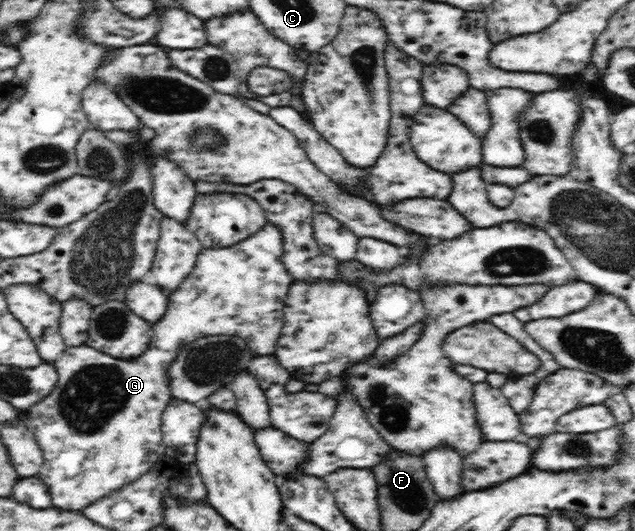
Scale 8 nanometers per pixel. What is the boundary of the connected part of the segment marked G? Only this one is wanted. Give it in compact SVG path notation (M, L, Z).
M272 222L230 247L202 249L192 273L178 289L168 293L168 309L164 317L152 324L150 348L137 359L118 360L86 344L67 347L64 355L52 364L58 373L54 391L28 408L28 419L24 421L43 451L44 464L37 475L48 486L52 507L82 511L94 501L143 476L160 460L164 454L162 416L173 400L167 369L176 361L178 351L184 345L208 335L236 335L246 339L257 357L274 353L274 345L285 323L284 301L293 283L282 255L282 232Z

